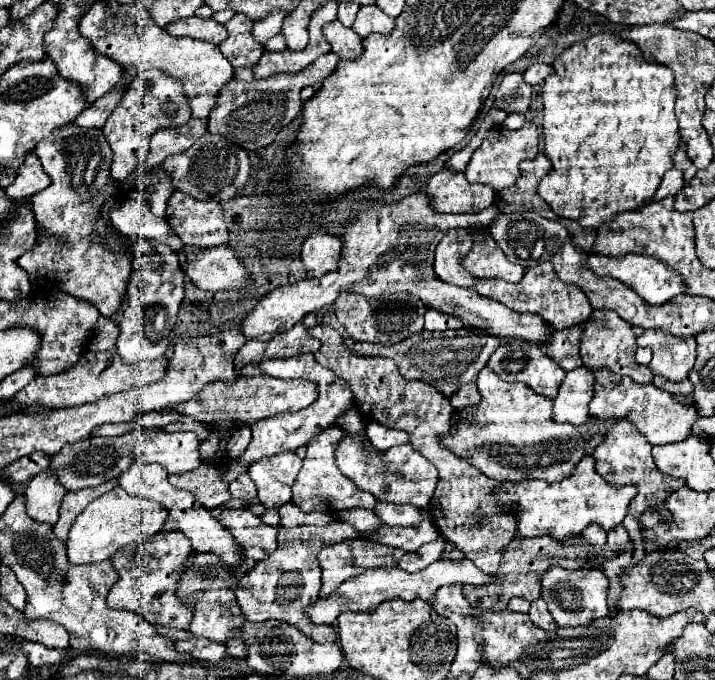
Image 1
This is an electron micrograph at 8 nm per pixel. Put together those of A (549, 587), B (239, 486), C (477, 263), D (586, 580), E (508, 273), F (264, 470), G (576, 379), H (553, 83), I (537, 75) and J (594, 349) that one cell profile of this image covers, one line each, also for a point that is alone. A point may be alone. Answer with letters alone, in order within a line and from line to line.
A D
B
C E
F
G
H
I
J

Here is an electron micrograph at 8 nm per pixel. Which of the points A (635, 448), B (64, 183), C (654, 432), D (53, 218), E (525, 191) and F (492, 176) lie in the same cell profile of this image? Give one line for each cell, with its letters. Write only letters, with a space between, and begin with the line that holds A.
A
B D
C
E
F

